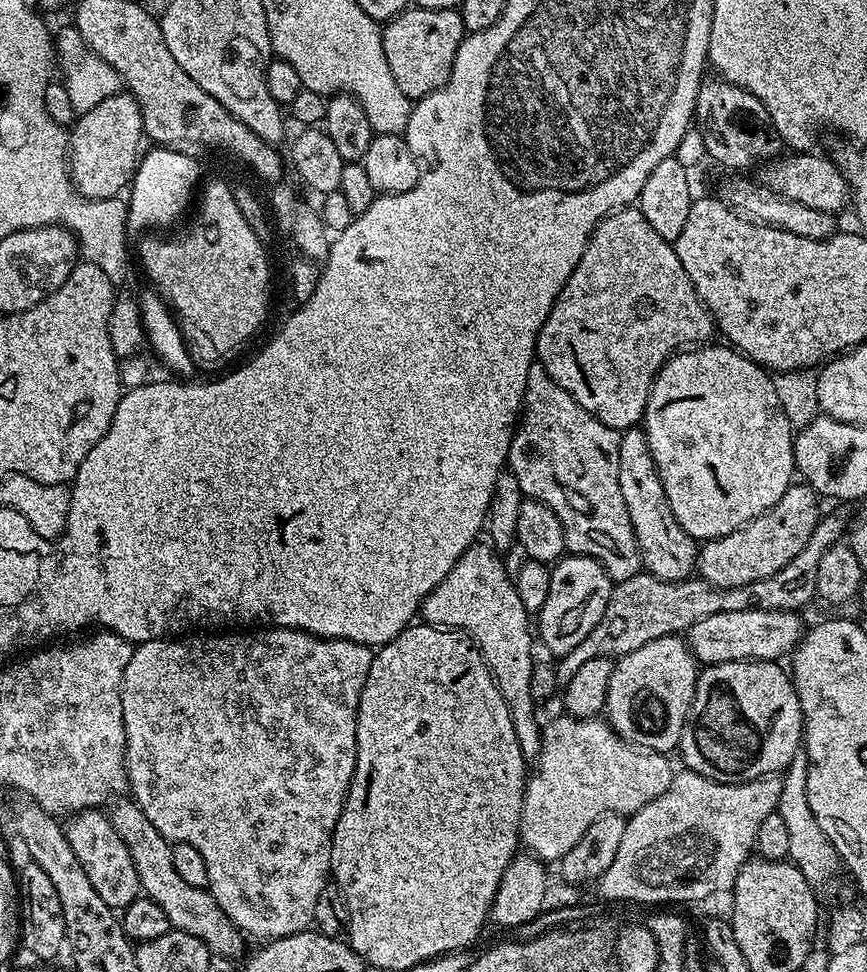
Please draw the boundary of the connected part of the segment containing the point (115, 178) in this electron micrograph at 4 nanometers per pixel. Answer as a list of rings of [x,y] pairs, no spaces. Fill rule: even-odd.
[[[131,94],[110,97],[94,109],[77,115],[70,128],[67,147],[68,166],[76,191],[87,200],[117,199],[131,185],[136,175],[143,136],[142,114]]]

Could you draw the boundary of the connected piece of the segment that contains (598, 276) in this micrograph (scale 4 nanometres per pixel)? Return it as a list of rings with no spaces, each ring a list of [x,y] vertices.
[[[639,207],[618,208],[603,220],[588,239],[574,274],[562,286],[536,339],[535,359],[598,422],[623,430],[643,421],[644,407],[661,366],[685,346],[700,346],[714,336],[712,315],[698,298],[690,274],[682,270],[673,241],[654,234]]]

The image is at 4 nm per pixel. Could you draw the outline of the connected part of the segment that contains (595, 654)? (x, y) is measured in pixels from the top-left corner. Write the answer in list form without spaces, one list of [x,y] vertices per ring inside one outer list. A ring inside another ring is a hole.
[[[840,512],[821,515],[810,534],[810,542],[806,542],[806,546],[802,546],[802,550],[798,550],[782,570],[766,578],[758,578],[758,582],[746,582],[746,586],[717,589],[699,578],[660,580],[643,570],[634,578],[619,581],[613,587],[610,602],[606,602],[606,610],[598,626],[594,626],[594,630],[590,630],[590,634],[570,650],[570,654],[555,661],[557,685],[568,684],[574,673],[590,658],[625,656],[630,654],[630,650],[638,650],[638,646],[646,646],[646,642],[654,638],[687,633],[694,622],[702,622],[702,618],[710,618],[710,614],[730,610],[801,610],[816,596],[816,574],[822,554],[841,543],[849,528],[850,521]]]

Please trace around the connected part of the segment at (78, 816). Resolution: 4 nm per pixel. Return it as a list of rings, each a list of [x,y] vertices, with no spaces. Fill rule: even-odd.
[[[88,808],[84,812],[75,813],[66,824],[68,841],[78,862],[82,862],[82,870],[86,870],[86,878],[90,878],[102,902],[114,910],[122,910],[141,895],[140,879],[138,870],[134,870],[130,850],[126,850],[126,842],[118,838],[118,830],[114,830],[111,819],[102,813],[100,808]]]

